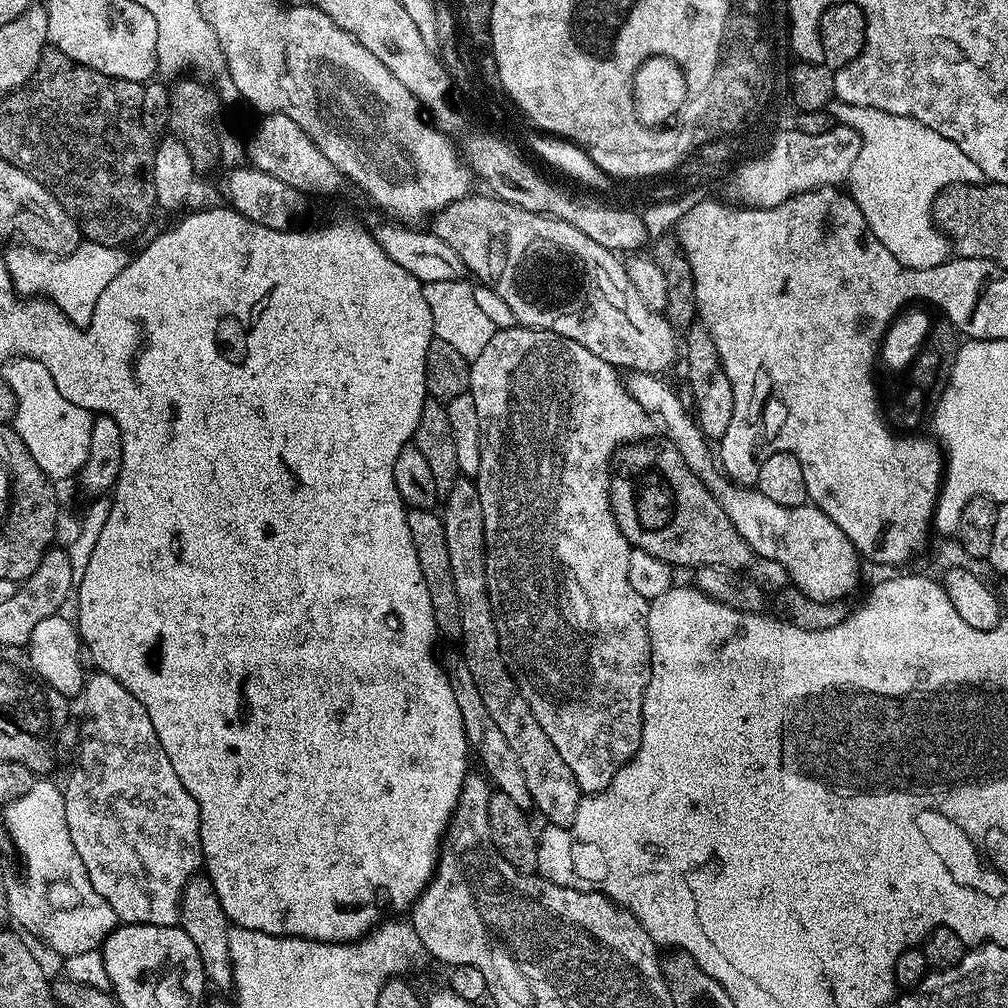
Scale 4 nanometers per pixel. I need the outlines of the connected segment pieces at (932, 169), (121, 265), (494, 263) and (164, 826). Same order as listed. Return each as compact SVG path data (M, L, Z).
M855 102L838 104L834 108L837 121L848 124L862 134L862 150L858 150L858 158L847 178L846 188L852 201L862 210L870 230L886 246L886 250L898 258L903 268L928 268L943 264L950 252L950 241L932 223L932 201L943 188L952 184L981 183L984 180L982 170L978 170L978 166L974 166L974 162L970 162L970 158L966 158L966 154L962 154L962 150L950 142L950 138L942 138L942 134L922 126L920 120L890 114L886 110L858 106Z
M83 241L68 255L46 254L45 251L19 242L13 245L2 254L11 276L12 287L26 298L39 296L49 299L70 321L92 320L94 306L101 298L102 291L122 272L130 259L123 247L92 241Z
M488 194L476 195L464 196L435 213L430 220L430 231L453 248L462 258L465 269L471 275L473 273L479 283L494 290L502 298L502 302L506 302L521 327L545 329L570 338L586 346L590 354L598 354L598 358L617 370L664 374L678 360L677 329L669 325L664 328L632 328L626 320L622 306L628 304L626 294L636 288L627 277L625 265L617 253L598 246L598 242L586 238L586 234L570 226L570 222L522 210L521 207Z
M99 670L93 673L84 682L84 721L80 724L76 765L68 776L68 785L62 788L70 842L82 858L94 890L106 898L117 921L170 928L179 921L184 888L202 864L198 802L178 782L178 774L174 774L174 766L170 766L170 758L166 758L166 750L154 734L154 722L150 722L146 706L110 674Z

